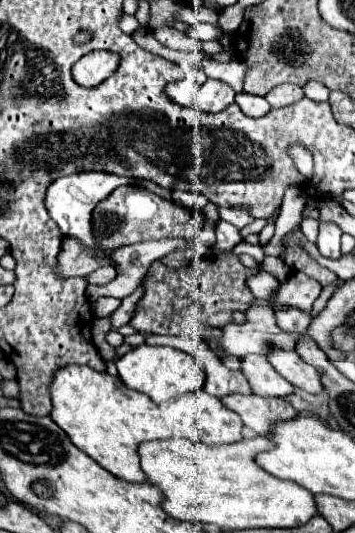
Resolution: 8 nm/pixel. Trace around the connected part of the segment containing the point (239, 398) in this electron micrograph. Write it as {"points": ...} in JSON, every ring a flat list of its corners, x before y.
{"points":[[227,395,221,401,227,409,235,411,243,419,243,425,253,429,257,435,269,435,273,423,291,421,297,417,297,411,285,399,259,395]]}

